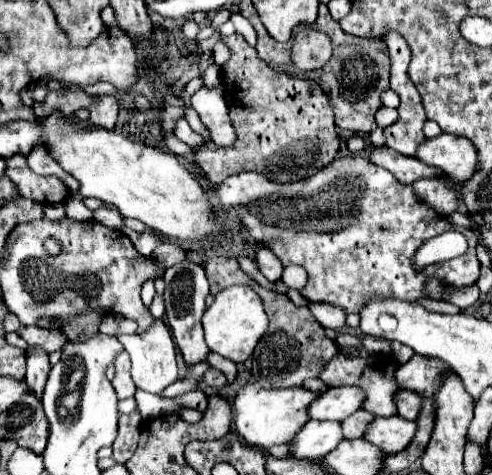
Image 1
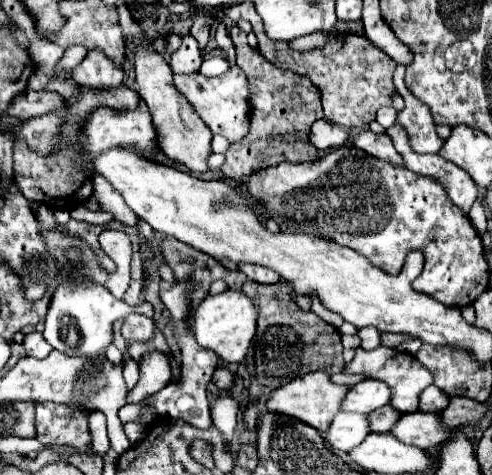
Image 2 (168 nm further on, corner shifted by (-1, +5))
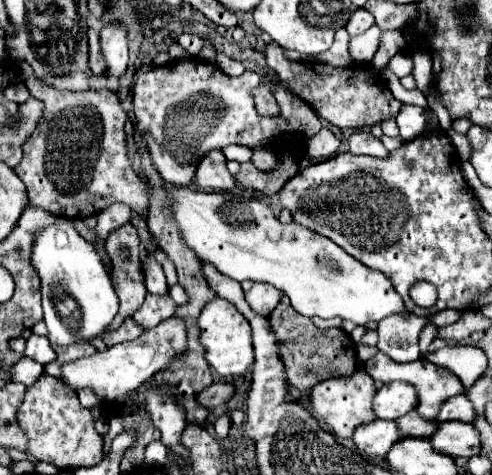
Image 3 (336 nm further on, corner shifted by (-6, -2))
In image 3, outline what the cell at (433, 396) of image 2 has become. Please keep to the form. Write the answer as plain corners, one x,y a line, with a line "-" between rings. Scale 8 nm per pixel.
454,395
452,399
446,399
440,405
440,421
464,421
472,423
474,421
474,409
472,403
464,395

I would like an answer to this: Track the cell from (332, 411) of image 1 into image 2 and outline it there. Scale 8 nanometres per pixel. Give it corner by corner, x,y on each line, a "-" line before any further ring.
365,380
365,382
355,384
347,392
347,396
343,400
343,410
371,414
373,410
387,406
389,400
391,400
391,388
385,382

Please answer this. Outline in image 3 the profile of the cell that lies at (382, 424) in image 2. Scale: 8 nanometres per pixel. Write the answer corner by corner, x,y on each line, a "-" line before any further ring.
410,411
408,415
400,417
396,421
396,425
400,427
400,433
406,435
406,437
428,437
436,429
436,423
434,421
422,419
416,411

